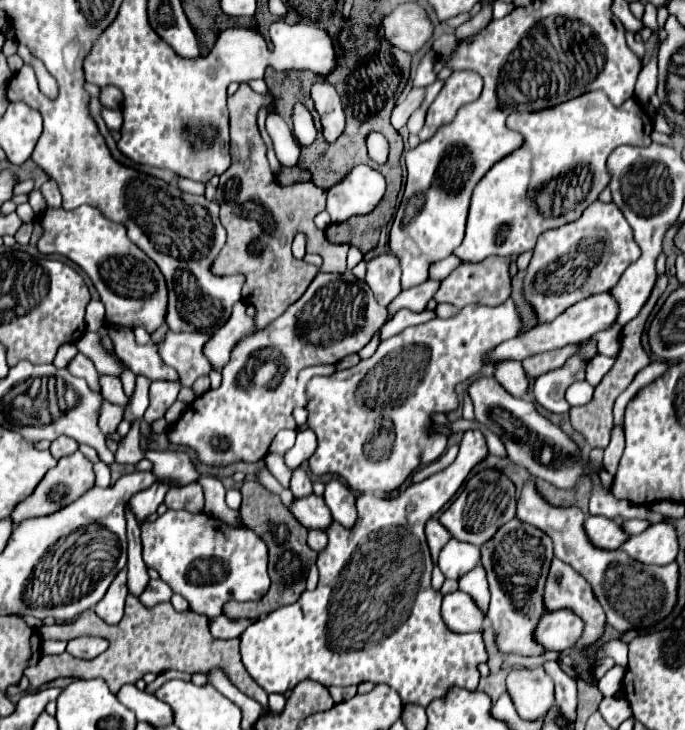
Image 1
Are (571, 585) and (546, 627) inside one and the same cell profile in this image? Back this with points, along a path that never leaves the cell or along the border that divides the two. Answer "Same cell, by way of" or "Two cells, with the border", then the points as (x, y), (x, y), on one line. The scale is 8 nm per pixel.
Two cells, with the border (544, 615), (552, 615), (552, 613), (560, 611), (570, 611), (572, 615), (581, 619), (582, 622)

